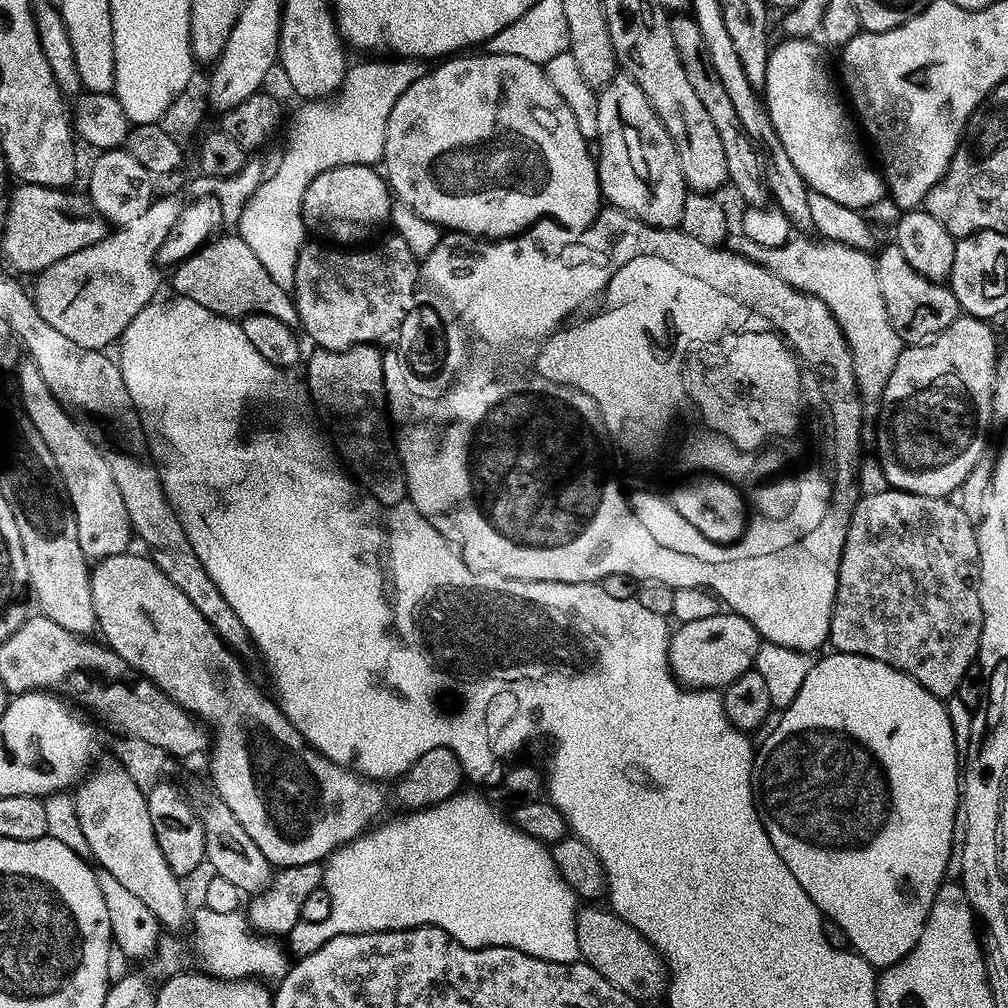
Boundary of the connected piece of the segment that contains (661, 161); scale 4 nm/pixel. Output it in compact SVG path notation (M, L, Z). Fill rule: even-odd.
M617 78L608 83L606 90L599 93L596 100L596 136L600 139L600 152L598 148L598 171L600 173L600 194L605 201L613 204L612 208L632 216L635 220L640 220L643 224L652 224L656 228L674 228L681 223L683 218L683 208L690 199L690 189L688 181L684 178L684 171L680 165L680 155L676 152L674 142L666 130L666 126L660 120L660 115L652 108L651 102L646 98L646 94L638 87L632 79Z

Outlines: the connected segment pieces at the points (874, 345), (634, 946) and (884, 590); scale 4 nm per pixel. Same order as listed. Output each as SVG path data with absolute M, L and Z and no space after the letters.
M736 230L727 237L726 248L745 256L750 262L761 264L770 270L770 274L782 278L782 282L794 286L799 292L808 292L826 302L847 338L864 420L875 422L880 417L886 382L890 382L890 374L894 374L894 362L898 362L898 354L906 347L887 313L882 286L879 285L877 261L868 257L869 253L863 248L851 248L836 240L810 239L814 238L793 238L782 246L771 248L753 242L744 236L743 231Z
M580 906L576 910L580 960L598 970L598 974L602 974L606 982L618 986L618 990L637 1002L656 1000L659 996L661 999L666 992L666 965L663 956L621 916L611 910L603 912L596 907L600 906Z
M889 487L882 494L861 495L857 499L850 526L846 530L846 542L840 559L838 570L838 586L830 618L828 638L831 647L838 652L849 652L855 656L869 656L878 662L886 662L891 668L905 672L914 678L930 694L941 698L955 696L961 690L960 683L968 672L968 667L973 667L980 651L980 635L982 634L982 605L979 602L979 542L977 529L974 527L973 517L967 516L959 503L943 496L923 496L913 492L902 492L898 488Z

